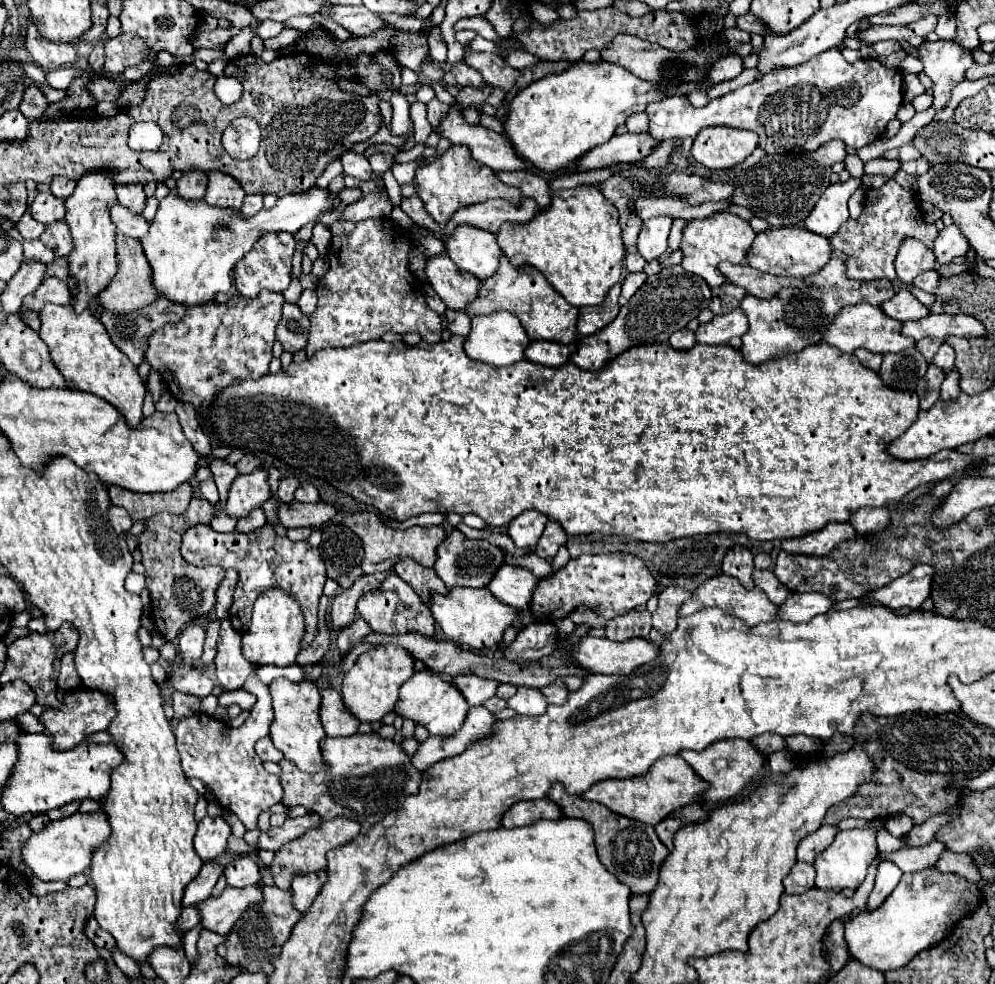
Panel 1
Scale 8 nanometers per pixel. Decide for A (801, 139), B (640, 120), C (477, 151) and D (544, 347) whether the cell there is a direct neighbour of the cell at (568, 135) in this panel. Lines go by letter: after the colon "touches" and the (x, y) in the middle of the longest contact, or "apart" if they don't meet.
A: touches (654, 101)
B: touches (631, 114)
C: touches (515, 152)
D: apart

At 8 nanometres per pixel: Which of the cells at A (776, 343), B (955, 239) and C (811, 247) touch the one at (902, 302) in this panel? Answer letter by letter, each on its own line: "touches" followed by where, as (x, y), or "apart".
A: touches (887, 299)
B: apart
C: apart

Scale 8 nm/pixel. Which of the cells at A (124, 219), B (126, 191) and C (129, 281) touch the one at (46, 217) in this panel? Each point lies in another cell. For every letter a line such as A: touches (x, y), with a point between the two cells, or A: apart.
A: apart
B: apart
C: apart

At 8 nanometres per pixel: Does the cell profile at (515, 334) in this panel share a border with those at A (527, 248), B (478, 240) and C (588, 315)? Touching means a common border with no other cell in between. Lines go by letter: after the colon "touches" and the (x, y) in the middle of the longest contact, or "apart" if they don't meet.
A: apart
B: apart
C: apart

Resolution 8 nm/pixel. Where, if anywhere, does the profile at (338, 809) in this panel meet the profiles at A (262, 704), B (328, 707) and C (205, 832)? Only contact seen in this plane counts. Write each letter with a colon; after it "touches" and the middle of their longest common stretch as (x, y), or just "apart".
A: touches (282, 788)
B: touches (341, 736)
C: apart

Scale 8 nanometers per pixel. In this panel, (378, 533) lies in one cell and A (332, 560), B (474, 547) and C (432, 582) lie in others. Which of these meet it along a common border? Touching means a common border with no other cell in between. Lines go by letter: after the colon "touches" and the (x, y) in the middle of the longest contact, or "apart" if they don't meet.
A: touches (361, 543)
B: touches (437, 550)
C: touches (413, 559)

